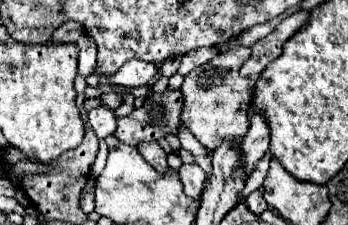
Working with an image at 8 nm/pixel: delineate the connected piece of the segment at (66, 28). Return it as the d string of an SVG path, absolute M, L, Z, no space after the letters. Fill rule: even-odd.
M65 22L61 28L53 32L55 42L77 42L83 34L83 26L79 22Z

